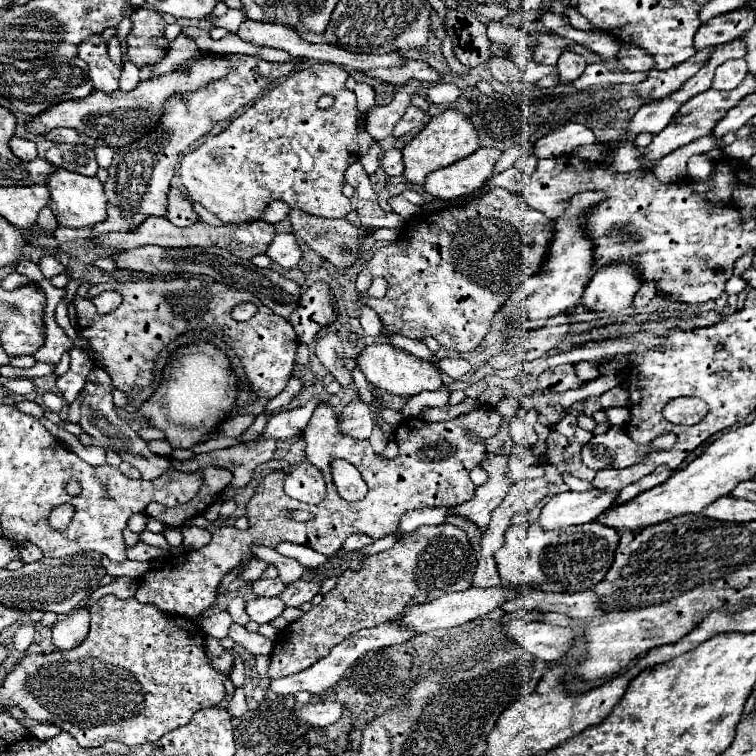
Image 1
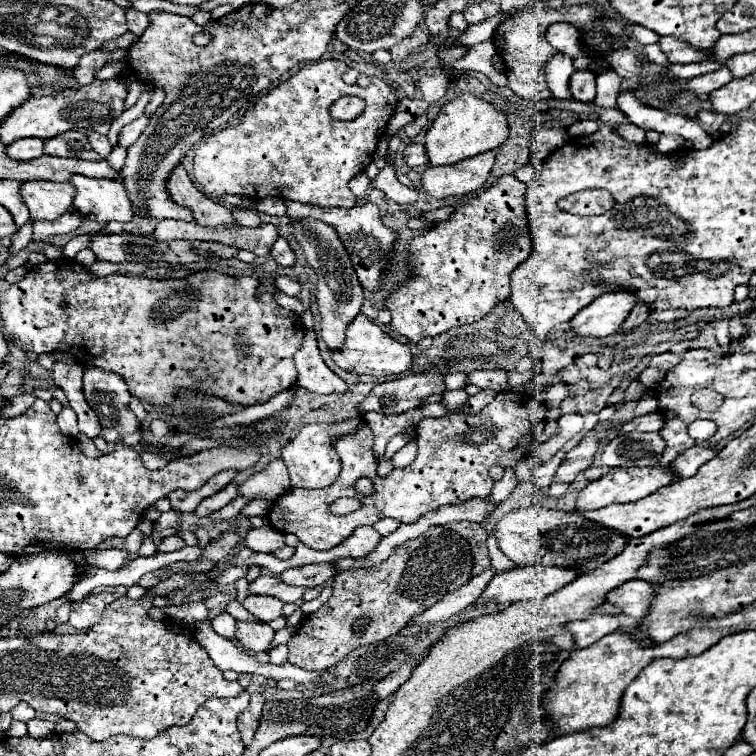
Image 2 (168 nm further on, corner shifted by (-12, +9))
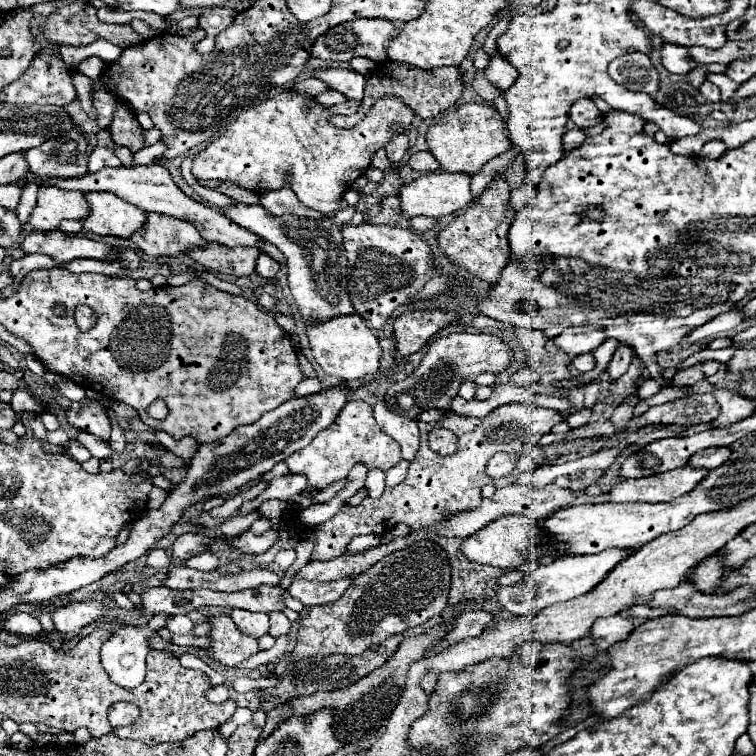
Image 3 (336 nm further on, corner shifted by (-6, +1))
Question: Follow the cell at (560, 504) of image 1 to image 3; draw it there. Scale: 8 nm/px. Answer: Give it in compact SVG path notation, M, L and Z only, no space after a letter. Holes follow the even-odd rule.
M686 464L678 470L654 474L650 478L622 480L610 492L610 502L668 502L690 492L706 474L706 468L692 468Z

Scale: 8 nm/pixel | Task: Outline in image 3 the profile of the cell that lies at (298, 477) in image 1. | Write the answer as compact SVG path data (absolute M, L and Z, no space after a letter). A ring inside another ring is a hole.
M346 402L346 406L340 410L334 424L330 424L326 430L322 430L306 448L294 452L290 458L286 458L286 464L290 472L304 474L308 478L308 486L312 490L324 490L326 486L344 480L352 466L366 464L368 468L380 468L390 470L402 460L400 446L396 440L392 440L388 434L384 434L374 416L372 406L368 402Z

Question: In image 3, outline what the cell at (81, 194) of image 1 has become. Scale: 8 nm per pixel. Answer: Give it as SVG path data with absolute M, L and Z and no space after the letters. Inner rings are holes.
M88 192L86 200L90 202L90 216L82 220L82 226L98 236L130 238L146 224L146 212L116 194Z

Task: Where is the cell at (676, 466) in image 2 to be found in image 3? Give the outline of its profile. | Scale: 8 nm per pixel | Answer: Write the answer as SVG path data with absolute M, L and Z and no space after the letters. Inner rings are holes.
M722 446L722 448L706 448L706 450L700 450L698 454L694 454L694 458L690 458L690 466L698 466L698 468L718 468L722 466L722 462L726 462L732 454L732 448L728 446Z

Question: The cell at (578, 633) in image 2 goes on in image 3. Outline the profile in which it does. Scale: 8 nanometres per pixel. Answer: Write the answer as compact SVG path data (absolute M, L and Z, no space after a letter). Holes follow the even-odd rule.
M614 614L608 618L598 618L592 626L594 642L600 650L608 650L616 642L622 642L630 636L630 630L634 630L634 620L626 614Z

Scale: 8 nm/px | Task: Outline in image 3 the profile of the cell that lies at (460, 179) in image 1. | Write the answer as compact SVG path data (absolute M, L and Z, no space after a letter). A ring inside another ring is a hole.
M430 172L424 174L400 190L400 214L410 220L414 216L448 216L472 202L470 194L470 176L468 174L450 174L450 172Z

